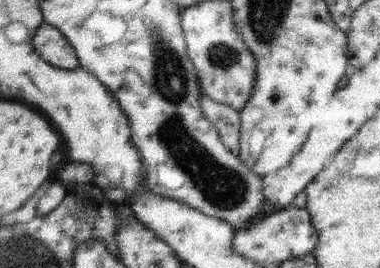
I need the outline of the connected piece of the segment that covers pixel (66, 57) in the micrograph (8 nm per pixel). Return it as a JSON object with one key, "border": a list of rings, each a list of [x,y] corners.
{"border":[[[43,22],[39,25],[35,34],[32,34],[31,43],[40,59],[55,67],[61,69],[80,67],[73,47],[65,40],[60,31],[49,23]]]}

